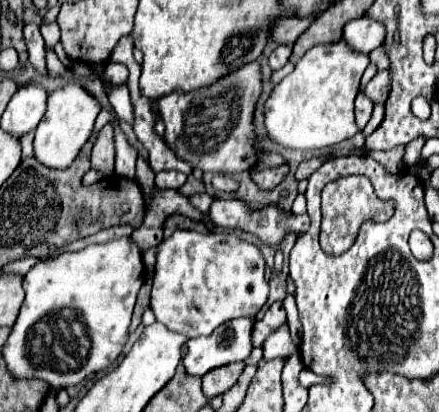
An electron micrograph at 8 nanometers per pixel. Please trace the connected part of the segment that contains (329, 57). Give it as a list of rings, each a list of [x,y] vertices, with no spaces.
[[[344,40],[310,48],[266,102],[266,128],[274,142],[298,150],[322,150],[356,136],[354,98],[360,78],[370,64],[368,54],[348,48]]]

